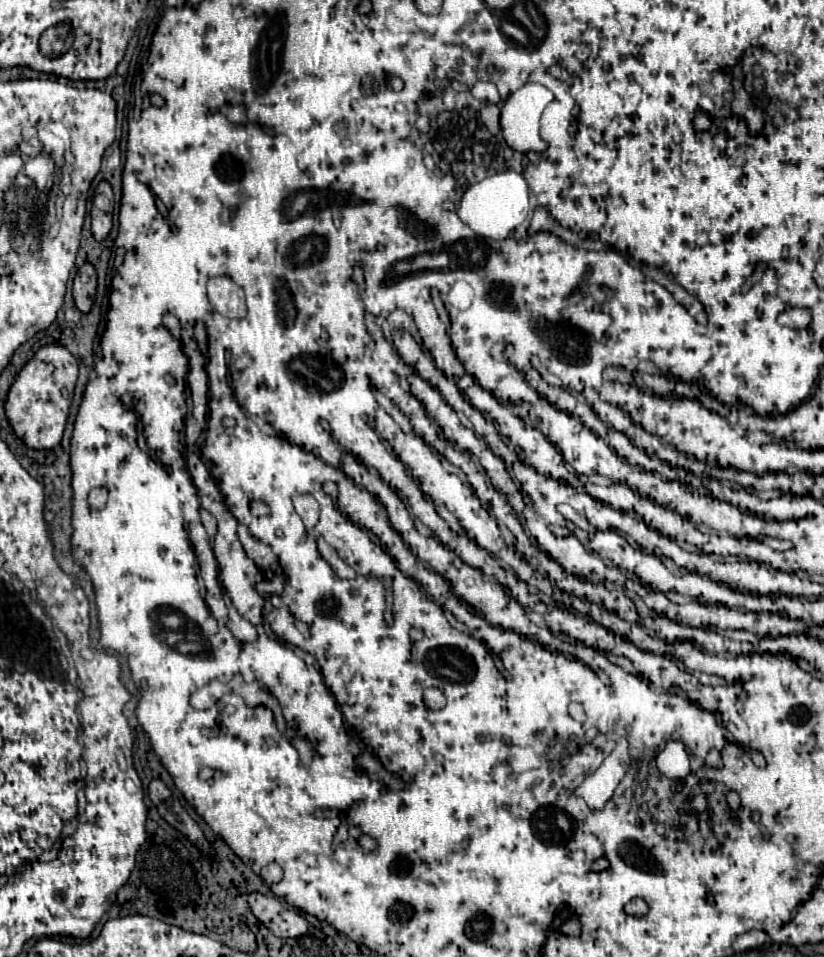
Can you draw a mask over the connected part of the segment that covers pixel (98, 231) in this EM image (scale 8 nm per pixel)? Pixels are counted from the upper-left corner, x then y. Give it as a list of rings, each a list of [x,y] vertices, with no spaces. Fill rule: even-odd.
[[[94,207],[90,211],[90,217],[92,217],[92,235],[94,235],[94,239],[96,241],[106,239],[106,235],[112,229],[112,215],[108,211],[100,211],[100,209]]]

